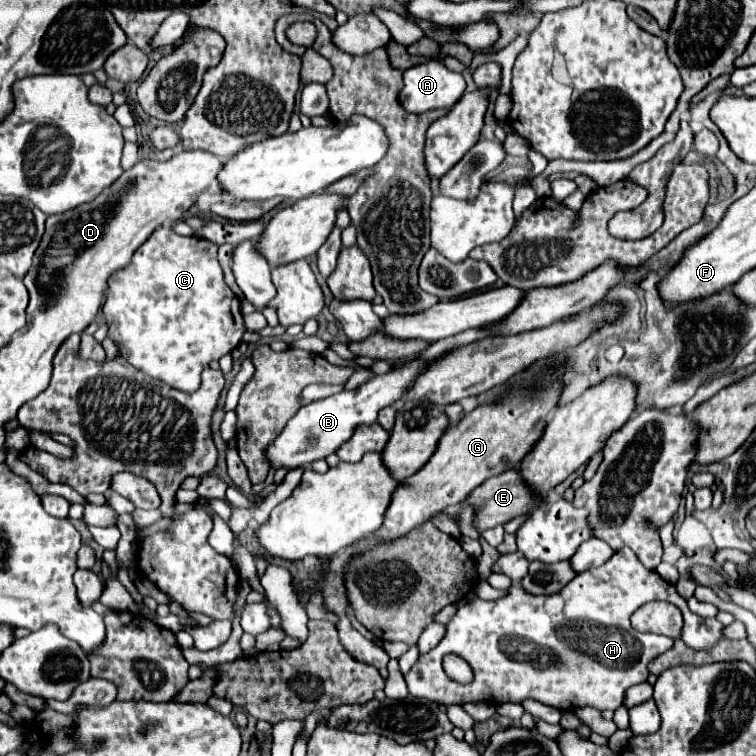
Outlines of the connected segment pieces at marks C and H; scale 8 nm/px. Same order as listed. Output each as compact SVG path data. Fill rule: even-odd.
M163 225L163 229L157 229L135 251L131 263L125 269L119 269L109 277L109 291L103 313L109 323L109 337L117 343L125 359L133 361L135 367L139 367L153 379L193 393L201 385L201 371L211 361L217 361L219 357L231 353L241 343L245 323L241 311L239 321L231 313L233 297L235 293L223 281L223 271L217 261L217 245L197 235L181 237L169 225Z
M625 547L625 549L617 551L605 565L579 573L573 581L567 583L567 587L563 587L555 595L549 595L549 597L547 595L531 595L523 587L511 585L507 595L497 599L497 601L475 599L473 603L459 607L457 613L453 615L453 619L447 623L447 627L445 627L447 631L445 631L443 639L439 641L439 645L433 651L419 657L419 661L405 675L405 683L407 683L409 693L413 697L425 697L425 699L445 703L445 705L471 703L471 701L519 703L519 701L531 697L531 699L537 699L545 705L557 707L561 711L567 711L573 705L575 707L591 705L599 711L605 711L605 709L615 711L623 703L623 693L631 685L647 681L649 661L653 661L657 655L661 655L673 647L671 637L637 633L631 627L631 623L629 623L631 613L649 601L673 603L683 613L681 639L691 649L697 649L697 651L711 649L723 637L721 635L723 625L717 619L703 619L703 617L691 613L687 607L687 601L677 593L677 589L669 581L665 581L657 571L643 567L641 561L635 557L635 553ZM507 635L519 637L525 643L535 643L543 649L549 649L553 653L553 663L543 667L537 663L537 659L533 661L525 655L521 657L521 655L507 653L507 649L503 649L503 645L507 645L507 641L503 641L503 637L507 637ZM447 653L457 653L471 665L471 669L473 669L473 681L471 683L463 685L463 683L457 683L451 677L447 677L447 673L443 671L443 657Z

